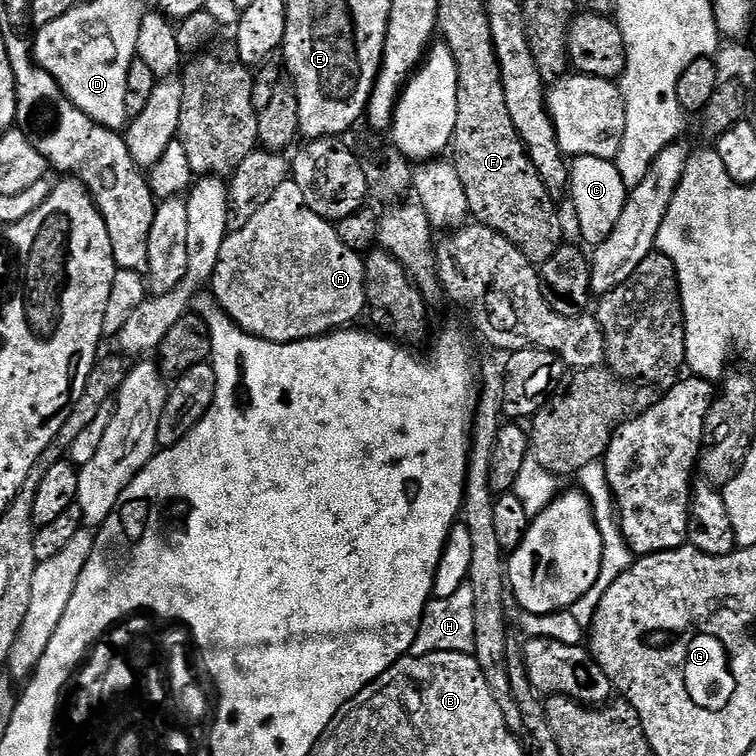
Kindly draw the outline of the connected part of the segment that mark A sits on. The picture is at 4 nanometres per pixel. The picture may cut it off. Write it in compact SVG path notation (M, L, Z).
M291 178L278 186L273 198L254 214L242 230L229 233L218 254L210 290L215 303L244 332L276 344L327 335L355 323L355 319L367 309L363 255L350 250L342 242L331 221L310 210L302 190Z

